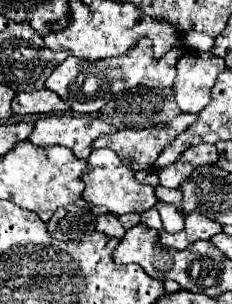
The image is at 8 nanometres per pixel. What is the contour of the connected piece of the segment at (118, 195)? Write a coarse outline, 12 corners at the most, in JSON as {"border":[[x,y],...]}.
{"border":[[94,149],[82,199],[114,215],[154,207],[112,149]]}

